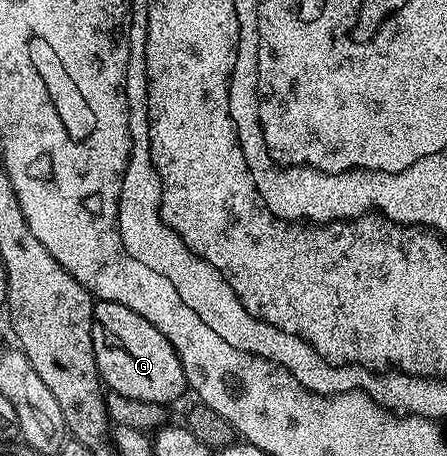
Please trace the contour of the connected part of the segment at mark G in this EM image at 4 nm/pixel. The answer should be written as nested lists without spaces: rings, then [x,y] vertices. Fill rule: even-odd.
[[[96,301],[92,307],[92,342],[100,380],[111,392],[163,406],[186,393],[188,380],[170,339],[154,323],[146,323],[138,311],[122,307],[122,303]]]

